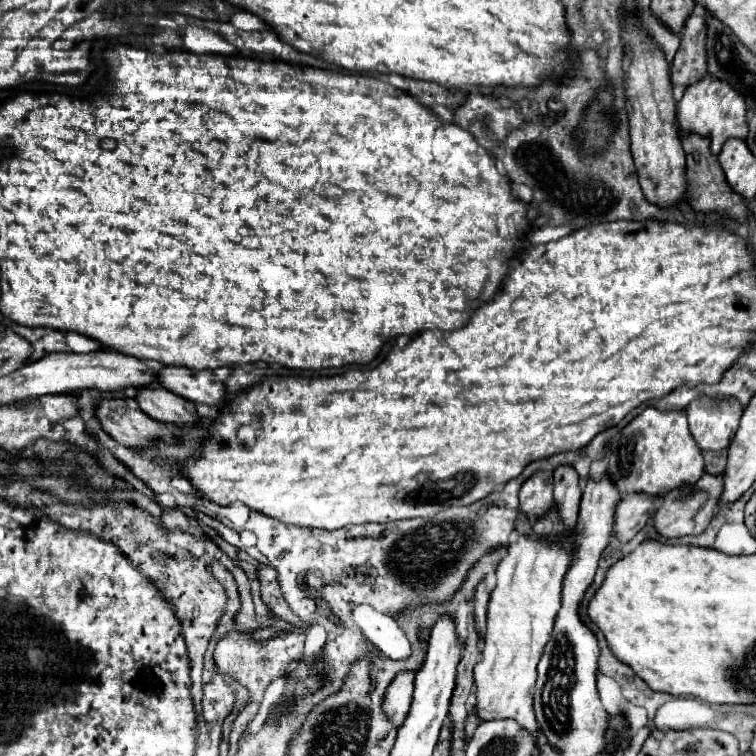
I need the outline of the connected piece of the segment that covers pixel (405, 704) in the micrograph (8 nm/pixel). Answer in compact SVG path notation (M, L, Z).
M402 670L394 676L390 686L386 688L386 694L382 698L382 710L386 712L386 718L400 728L406 720L406 714L410 712L412 704L412 692L414 692L414 670Z

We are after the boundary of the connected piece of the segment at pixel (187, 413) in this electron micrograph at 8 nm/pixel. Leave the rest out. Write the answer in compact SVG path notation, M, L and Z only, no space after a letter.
M142 386L136 390L134 400L142 412L146 412L150 418L156 418L160 422L172 422L172 424L194 424L196 422L194 402L166 388Z

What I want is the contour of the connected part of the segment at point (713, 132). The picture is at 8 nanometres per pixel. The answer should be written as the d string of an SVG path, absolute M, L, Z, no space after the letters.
M712 76L702 78L686 88L682 100L676 104L676 120L682 132L706 136L710 140L710 152L718 156L728 138L746 138L746 106L742 96L730 88L730 84L714 80Z

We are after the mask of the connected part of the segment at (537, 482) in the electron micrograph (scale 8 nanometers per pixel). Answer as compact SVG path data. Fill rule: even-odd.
M538 470L534 472L520 490L520 510L534 520L542 508L550 508L552 504L552 472Z

